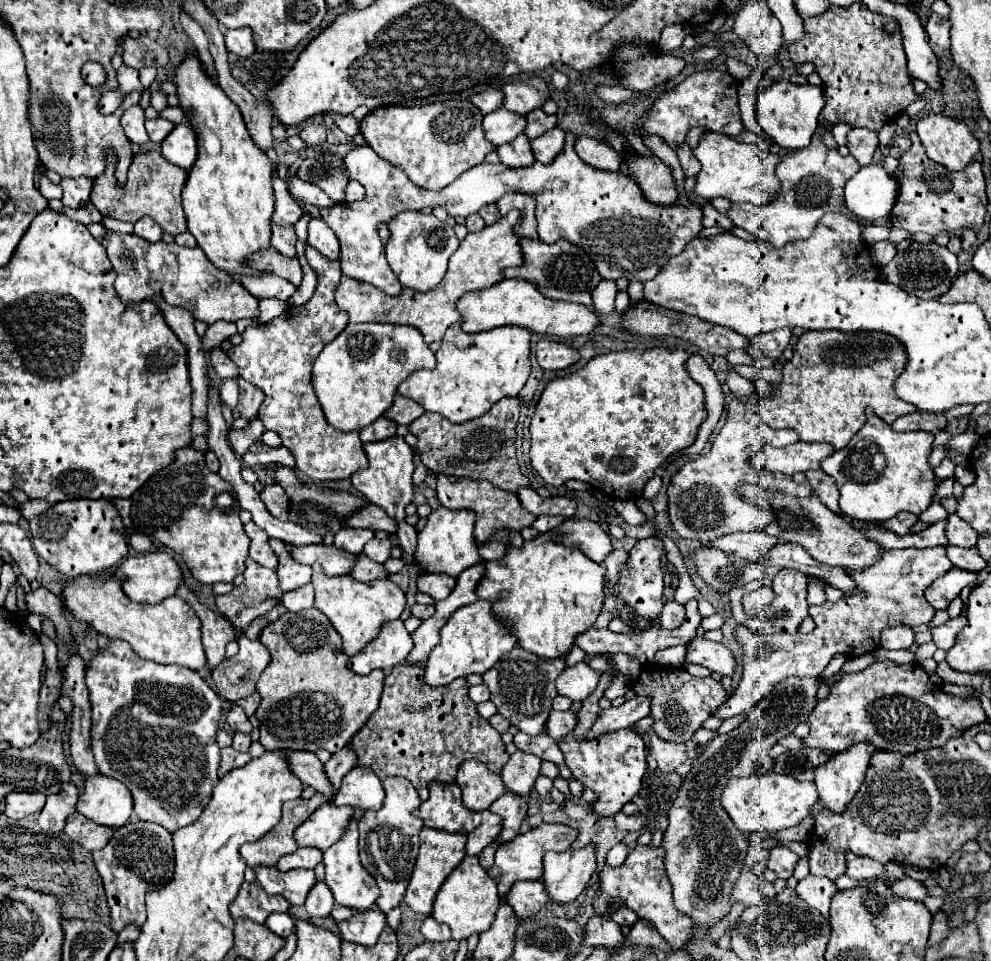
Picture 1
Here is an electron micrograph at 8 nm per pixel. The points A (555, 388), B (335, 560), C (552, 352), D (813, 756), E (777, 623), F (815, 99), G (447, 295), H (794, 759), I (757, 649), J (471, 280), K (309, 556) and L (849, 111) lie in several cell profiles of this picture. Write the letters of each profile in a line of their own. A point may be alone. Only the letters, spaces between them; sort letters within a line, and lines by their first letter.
A
B K
C
D H
E
F
G J
I
L

